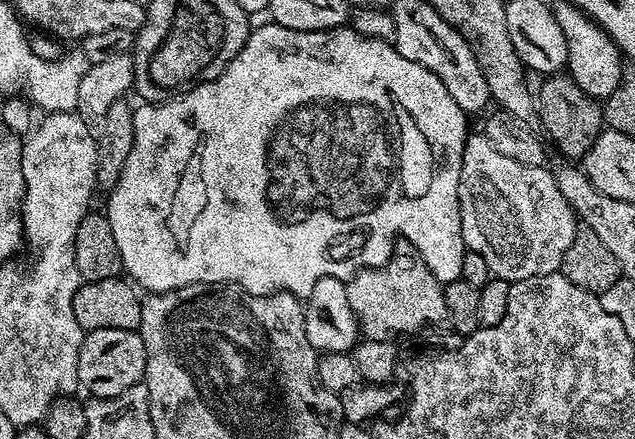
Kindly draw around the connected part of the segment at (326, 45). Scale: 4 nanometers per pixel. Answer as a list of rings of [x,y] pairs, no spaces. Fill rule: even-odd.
[[[265,22],[261,28],[253,27],[249,31],[248,41],[244,43],[242,50],[238,50],[236,57],[226,66],[226,70],[222,70],[222,74],[218,74],[218,78],[214,78],[205,84],[199,84],[197,88],[192,88],[188,92],[182,93],[181,96],[174,97],[173,100],[144,102],[139,106],[141,108],[137,107],[134,111],[134,122],[136,123],[134,126],[134,146],[130,150],[130,158],[126,158],[122,178],[118,178],[118,182],[113,186],[112,191],[107,193],[108,208],[106,207],[106,215],[110,222],[110,230],[114,230],[114,242],[118,242],[118,254],[122,254],[124,272],[145,293],[169,292],[191,284],[235,284],[236,287],[255,296],[269,296],[275,292],[289,292],[291,296],[304,298],[307,297],[310,290],[314,290],[314,282],[318,282],[322,278],[329,276],[330,278],[347,281],[355,276],[361,268],[377,268],[378,265],[385,264],[392,257],[394,245],[398,238],[408,240],[416,247],[418,255],[428,263],[430,274],[434,274],[434,278],[438,278],[440,284],[445,285],[460,279],[462,258],[466,249],[462,238],[458,186],[460,185],[464,143],[467,142],[470,135],[470,129],[468,129],[470,116],[454,102],[454,98],[450,98],[450,94],[446,90],[446,86],[442,86],[442,78],[438,78],[438,74],[430,74],[430,70],[426,70],[426,66],[418,66],[418,62],[410,62],[410,58],[402,58],[402,54],[398,54],[395,43],[379,40],[373,36],[363,36],[358,34],[351,26],[331,28],[325,32],[307,32],[306,30],[290,30],[281,24]]]

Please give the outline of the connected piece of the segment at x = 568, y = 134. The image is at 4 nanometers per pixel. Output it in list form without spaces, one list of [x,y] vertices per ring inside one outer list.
[[[552,74],[548,80],[538,88],[538,124],[548,131],[547,139],[556,143],[561,157],[569,161],[579,161],[594,146],[594,138],[605,127],[604,110],[601,101],[588,97],[586,92],[578,86],[574,78],[568,74]]]

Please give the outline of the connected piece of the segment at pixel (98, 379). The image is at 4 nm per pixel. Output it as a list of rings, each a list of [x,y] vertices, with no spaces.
[[[94,330],[84,333],[84,341],[78,350],[78,378],[80,388],[88,391],[89,397],[105,400],[114,398],[130,386],[141,383],[146,374],[146,342],[142,342],[139,331]]]

